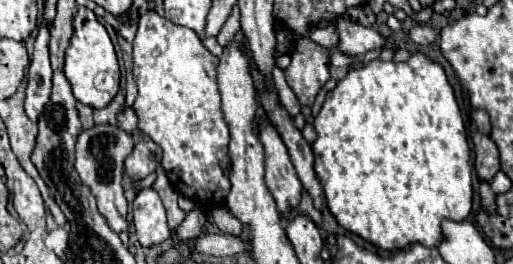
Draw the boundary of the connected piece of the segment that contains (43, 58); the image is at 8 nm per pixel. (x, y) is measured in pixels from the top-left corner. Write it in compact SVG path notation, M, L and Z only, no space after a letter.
M39 26L39 36L35 40L35 52L29 68L25 114L37 124L45 104L51 98L51 64L49 64L49 28Z

